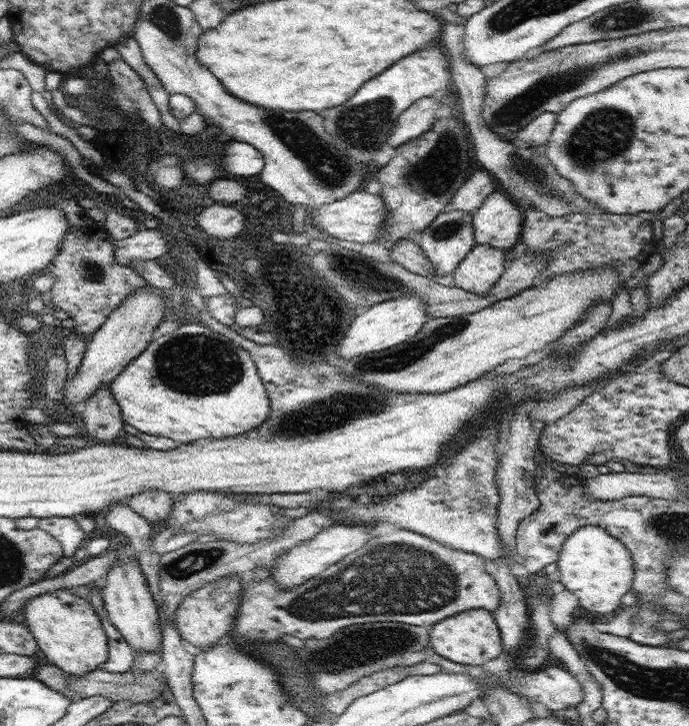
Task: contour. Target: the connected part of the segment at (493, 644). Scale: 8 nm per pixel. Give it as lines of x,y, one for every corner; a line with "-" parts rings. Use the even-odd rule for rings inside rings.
472,609
438,622
429,632
429,644
436,654
464,666
480,666
503,652
501,634
492,612

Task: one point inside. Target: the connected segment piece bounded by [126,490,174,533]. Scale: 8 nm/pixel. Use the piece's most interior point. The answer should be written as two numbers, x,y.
155,505

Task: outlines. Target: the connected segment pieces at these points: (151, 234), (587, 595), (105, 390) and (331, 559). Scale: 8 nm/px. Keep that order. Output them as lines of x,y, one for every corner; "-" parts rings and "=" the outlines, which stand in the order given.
156,228
138,229
132,236
122,240
114,240
116,246
116,262
128,266
130,262
158,260
168,253
168,246
162,232
=
586,525
574,531
563,543
557,564
556,578
579,598
579,606
593,613
608,614
616,610
622,596
633,586
634,560
631,553
600,525
=
110,383
104,384
96,390
88,400
81,405
78,415
84,422
84,435
94,438
95,442
114,445
123,443
122,437
124,419
122,412
112,396
=
336,522
335,525
328,526
328,528
318,532
309,542
300,544
285,553
276,562
274,570
271,571
272,577
280,583
282,589
290,590
306,582
306,580
318,576
330,565
336,564
348,554
359,550
361,546
365,546
372,538
369,532
370,528
371,526
368,525
345,525
344,523

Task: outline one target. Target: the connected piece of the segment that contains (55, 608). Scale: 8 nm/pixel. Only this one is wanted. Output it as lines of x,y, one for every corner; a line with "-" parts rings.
60,588
30,598
24,606
25,623
49,662
70,676
86,676
102,667
108,660
109,646
106,630
101,626
91,601
76,596
72,589

